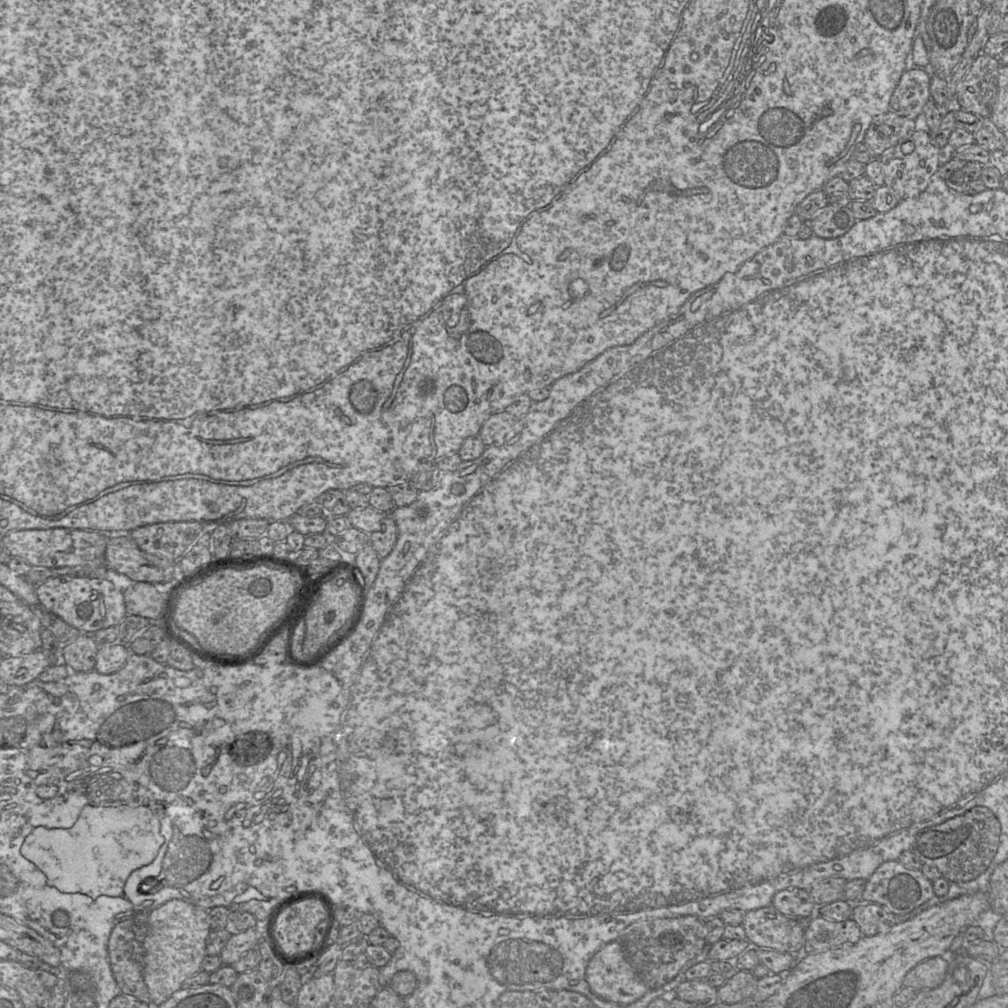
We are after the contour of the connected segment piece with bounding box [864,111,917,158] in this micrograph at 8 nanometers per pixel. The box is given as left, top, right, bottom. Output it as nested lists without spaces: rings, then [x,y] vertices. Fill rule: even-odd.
[[[886,111],[870,123],[864,135],[864,143],[879,158],[889,148],[895,146],[901,139],[909,137],[916,130],[915,119]]]

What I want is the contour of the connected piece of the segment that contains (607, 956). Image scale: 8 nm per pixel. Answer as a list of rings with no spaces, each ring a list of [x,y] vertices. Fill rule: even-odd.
[[[620,941],[603,945],[590,959],[586,981],[600,998],[630,1004],[649,990],[627,960]]]

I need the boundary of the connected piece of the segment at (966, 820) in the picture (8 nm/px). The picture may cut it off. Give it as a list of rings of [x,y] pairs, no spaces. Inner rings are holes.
[[[974,807],[962,815],[917,833],[911,851],[923,864],[934,865],[949,882],[977,878],[991,864],[1000,841],[1000,822],[986,807]]]

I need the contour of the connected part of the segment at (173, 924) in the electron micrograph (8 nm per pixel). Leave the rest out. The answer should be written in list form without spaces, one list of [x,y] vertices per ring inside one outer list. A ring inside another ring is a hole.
[[[181,899],[169,900],[149,912],[148,933],[143,943],[143,976],[152,1007],[167,1001],[174,992],[184,987],[186,980],[202,970],[206,939],[210,931],[208,910]]]

